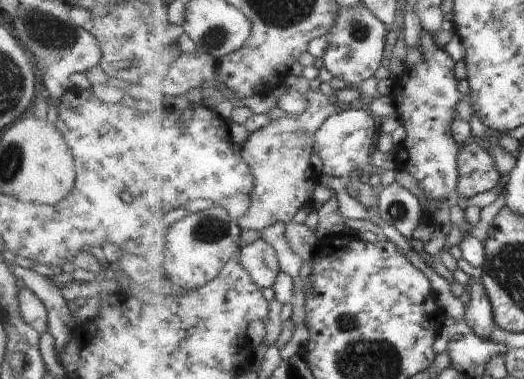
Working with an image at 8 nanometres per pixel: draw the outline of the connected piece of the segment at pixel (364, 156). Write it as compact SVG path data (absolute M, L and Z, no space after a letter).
M347 108L345 112L330 116L321 130L315 134L315 153L322 158L323 174L342 180L349 180L351 176L356 175L363 183L369 182L370 177L379 172L371 162L380 133L377 120L373 118L370 110Z

